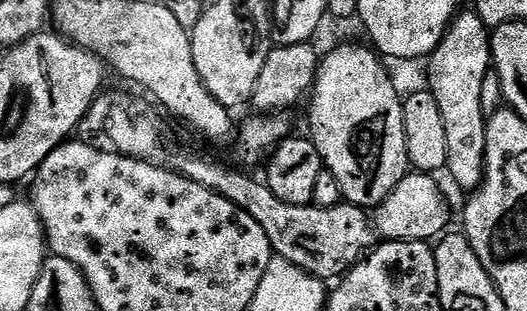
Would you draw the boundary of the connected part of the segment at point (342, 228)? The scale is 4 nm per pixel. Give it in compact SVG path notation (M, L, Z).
M118 92L106 95L99 95L94 101L90 113L80 125L81 131L103 132L110 143L107 145L113 151L179 172L184 178L200 182L200 186L220 194L220 198L228 198L232 206L244 210L244 214L252 214L252 218L260 222L260 230L268 234L274 256L284 257L323 282L334 282L345 276L375 247L376 233L371 213L367 209L345 202L331 208L316 208L308 204L292 206L280 202L280 198L276 198L276 194L272 194L265 183L258 181L257 184L252 177L245 176L226 164L217 164L206 156L197 156L196 153L181 148L170 137L170 128L162 121L163 113L157 107L149 108L144 101L137 100L134 96L121 96Z

